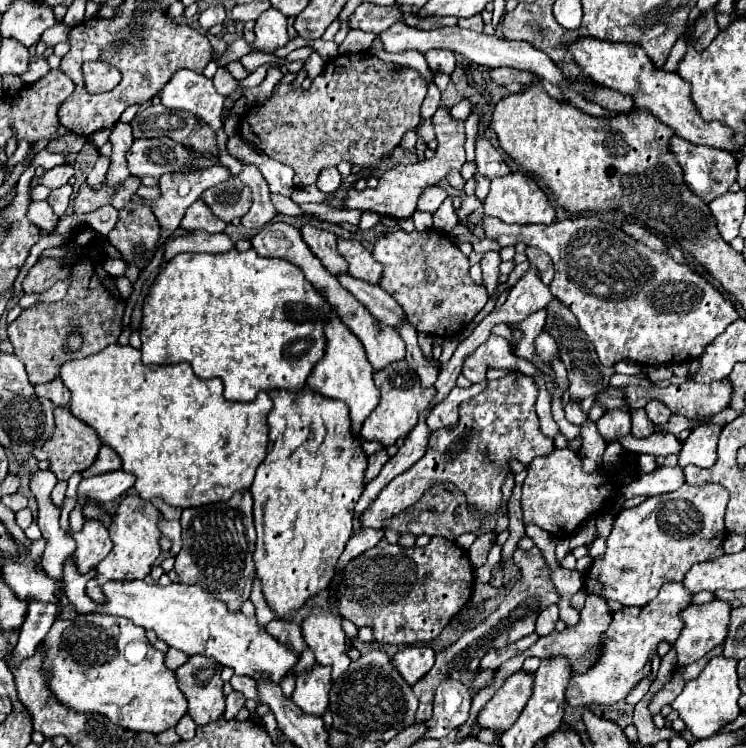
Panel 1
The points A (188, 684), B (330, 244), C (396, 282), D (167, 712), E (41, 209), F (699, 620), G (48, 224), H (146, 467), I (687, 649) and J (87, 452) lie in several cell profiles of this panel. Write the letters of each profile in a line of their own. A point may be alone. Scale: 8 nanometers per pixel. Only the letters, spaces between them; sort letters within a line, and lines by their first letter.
A
B
C
D
E G
F I
H
J

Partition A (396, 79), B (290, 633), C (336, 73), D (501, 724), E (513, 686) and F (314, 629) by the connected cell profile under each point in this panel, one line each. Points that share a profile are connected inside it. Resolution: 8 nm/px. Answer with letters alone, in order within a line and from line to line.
A C
B
D E
F

